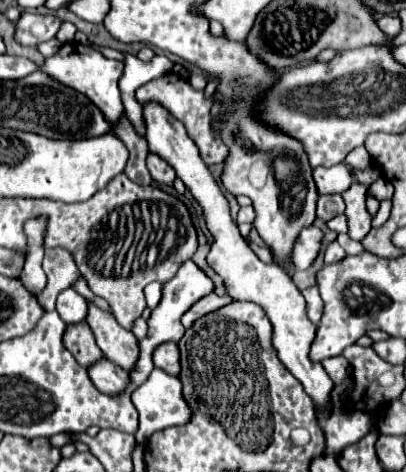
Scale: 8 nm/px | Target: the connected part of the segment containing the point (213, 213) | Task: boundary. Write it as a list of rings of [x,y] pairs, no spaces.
[[[150,102],[144,106],[144,120],[146,120],[146,140],[148,140],[150,152],[164,158],[176,170],[176,176],[184,182],[184,186],[192,192],[192,196],[196,198],[196,202],[202,208],[206,228],[212,234],[212,248],[206,256],[208,266],[224,280],[224,288],[230,298],[248,300],[248,302],[260,304],[264,308],[264,312],[274,328],[272,344],[278,352],[278,358],[294,374],[294,378],[300,380],[300,384],[304,386],[306,394],[310,394],[314,404],[324,406],[330,398],[334,384],[328,378],[322,364],[316,364],[308,358],[308,350],[314,340],[316,326],[306,316],[304,296],[300,294],[300,290],[296,288],[292,278],[282,268],[278,268],[274,264],[264,264],[252,252],[252,248],[246,244],[246,240],[242,238],[242,234],[238,230],[238,224],[234,224],[234,220],[230,216],[230,204],[228,204],[220,184],[214,180],[214,176],[206,168],[204,160],[200,158],[198,146],[190,140],[184,126],[156,102]]]

